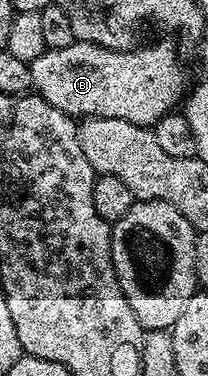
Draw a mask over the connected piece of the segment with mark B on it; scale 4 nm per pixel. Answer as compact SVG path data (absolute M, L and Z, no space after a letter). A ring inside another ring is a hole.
M81 42L51 48L28 65L30 82L33 91L43 100L75 118L120 118L152 126L164 118L166 112L179 107L187 87L186 76L178 65L176 53L166 48L138 51L114 52L99 44Z

